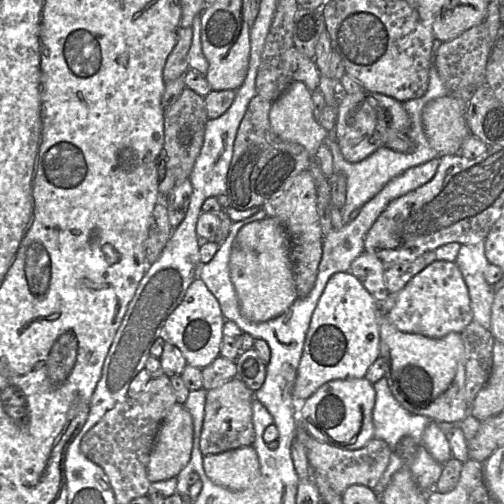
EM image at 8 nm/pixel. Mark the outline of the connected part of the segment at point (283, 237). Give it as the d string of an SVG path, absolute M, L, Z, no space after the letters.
M273 217L246 224L239 230L232 243L229 270L240 313L250 322L274 319L298 298L291 261L291 241L285 227Z

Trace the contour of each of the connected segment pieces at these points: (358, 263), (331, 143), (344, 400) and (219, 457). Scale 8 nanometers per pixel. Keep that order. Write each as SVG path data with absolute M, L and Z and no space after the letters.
M362 252L350 265L352 273L379 303L385 301L389 291L385 285L383 262L376 256Z
M436 38L433 40L427 91L423 96L419 98L407 100L402 103L410 120L410 126L409 129L407 130L407 135L412 139L412 141L415 144L413 152L400 153L384 146L375 150L371 155L369 155L364 160L359 161L357 163L351 163L344 159L339 149L339 145L334 140L333 135L331 136L330 139L327 140L326 143L328 144L328 148L333 156L334 172L341 172L347 178L345 204L341 209L343 217L342 221L344 224L347 224L351 221L350 215L355 209L360 209L367 201L369 201L379 191L381 191L381 189L391 179L395 178L396 176L400 175L401 173L403 173L404 171L411 167L418 166L420 164L428 162L433 158L438 157L438 153L432 148L425 135L422 125L422 110L429 101L448 94L448 91L445 88L444 84L442 83L435 66L436 53L442 43L443 43L442 41Z
M364 378L336 379L323 384L299 405L299 425L317 441L346 450L358 450L374 438L372 413L374 384Z
M252 446L203 456L203 468L212 482L234 491L254 486L260 476L258 455Z

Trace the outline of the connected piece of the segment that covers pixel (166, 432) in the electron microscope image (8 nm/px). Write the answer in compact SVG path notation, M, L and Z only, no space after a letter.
M175 403L163 419L148 462L151 483L176 477L190 460L193 420L184 404Z

